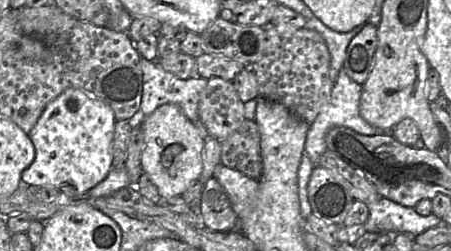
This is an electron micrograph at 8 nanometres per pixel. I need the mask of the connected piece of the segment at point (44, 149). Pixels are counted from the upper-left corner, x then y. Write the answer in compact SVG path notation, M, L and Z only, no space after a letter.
M71 88L51 101L28 133L35 149L34 161L22 172L21 181L28 185L52 186L68 195L88 195L88 190L109 174L112 165L112 141L115 116L111 107L89 92Z

